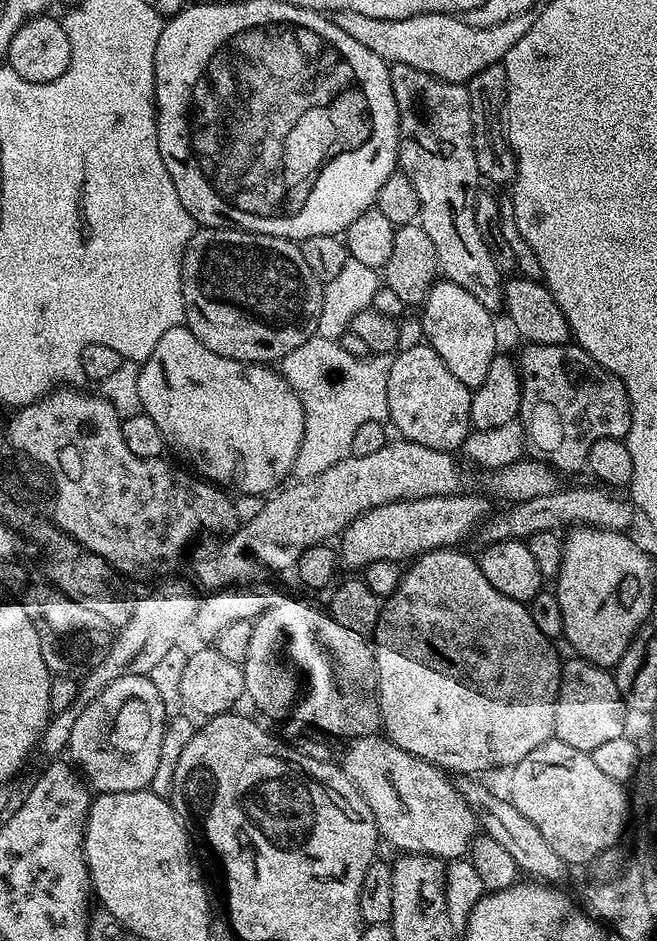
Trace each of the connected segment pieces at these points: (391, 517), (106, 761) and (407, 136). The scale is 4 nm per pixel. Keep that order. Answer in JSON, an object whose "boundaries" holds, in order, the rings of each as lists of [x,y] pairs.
{"boundaries":[[[[453,494],[450,496],[418,496],[415,500],[395,500],[389,504],[383,504],[377,508],[371,508],[369,512],[363,512],[358,518],[354,518],[348,523],[342,535],[338,540],[338,560],[341,565],[344,564],[348,568],[356,568],[362,570],[366,566],[370,566],[370,562],[382,562],[383,560],[398,560],[401,562],[407,561],[409,558],[423,556],[425,552],[433,552],[435,548],[450,548],[459,545],[459,540],[464,540],[484,519],[488,516],[488,504],[480,496],[464,496],[465,494]]],[[[146,676],[118,678],[74,722],[67,751],[72,752],[75,767],[97,793],[142,792],[151,785],[166,723],[164,700],[154,681]]],[[[405,64],[391,65],[388,73],[400,119],[398,168],[414,182],[414,190],[418,190],[418,222],[430,234],[430,242],[434,242],[440,272],[462,286],[462,290],[474,294],[482,306],[499,309],[504,302],[502,273],[486,242],[482,242],[474,218],[482,177],[472,145],[472,111],[467,87],[439,80]]]]}

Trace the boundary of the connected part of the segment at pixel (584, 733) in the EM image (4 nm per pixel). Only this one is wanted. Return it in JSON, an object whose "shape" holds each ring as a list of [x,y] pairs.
{"shape":[[[572,658],[560,670],[560,689],[554,702],[554,736],[572,752],[591,754],[598,746],[625,735],[628,707],[616,685],[615,675],[588,660]]]}

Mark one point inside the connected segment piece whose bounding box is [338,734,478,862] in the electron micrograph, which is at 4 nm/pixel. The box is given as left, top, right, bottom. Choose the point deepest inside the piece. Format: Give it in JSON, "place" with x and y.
{"place":[415,807]}

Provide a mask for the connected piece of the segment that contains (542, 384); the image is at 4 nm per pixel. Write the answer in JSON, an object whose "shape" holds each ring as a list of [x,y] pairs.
{"shape":[[[571,343],[566,344],[529,344],[523,345],[518,367],[520,370],[520,415],[522,431],[536,447],[535,455],[547,462],[557,473],[576,472],[588,462],[590,448],[602,438],[624,440],[632,425],[632,404],[624,383],[612,373],[591,359],[584,358],[579,364],[572,360]]]}

